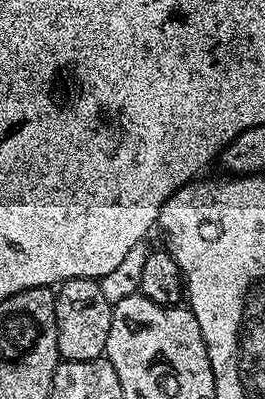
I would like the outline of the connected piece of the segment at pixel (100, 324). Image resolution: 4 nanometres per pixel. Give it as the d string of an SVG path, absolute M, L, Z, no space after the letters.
M68 278L55 290L55 320L57 321L57 351L67 362L95 360L107 348L107 332L111 332L113 302L105 295L95 278Z

